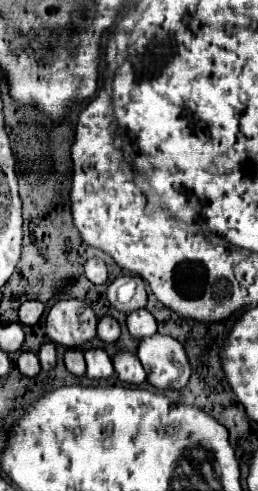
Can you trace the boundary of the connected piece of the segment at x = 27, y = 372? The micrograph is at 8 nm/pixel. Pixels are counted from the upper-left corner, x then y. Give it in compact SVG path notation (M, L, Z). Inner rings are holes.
M22 352L16 360L16 366L18 370L24 374L24 376L36 376L40 372L40 364L38 364L38 356L34 352Z

